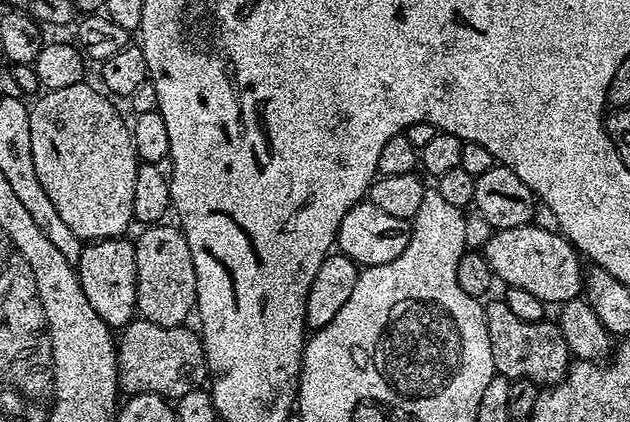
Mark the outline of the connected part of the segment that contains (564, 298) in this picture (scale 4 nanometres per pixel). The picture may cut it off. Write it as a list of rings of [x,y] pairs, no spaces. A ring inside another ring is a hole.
[[[534,222],[516,228],[501,228],[492,231],[489,242],[481,249],[483,256],[489,262],[496,281],[502,282],[507,288],[529,290],[536,298],[548,306],[560,306],[581,296],[585,283],[585,264],[575,247],[566,236],[559,232],[541,230]]]

